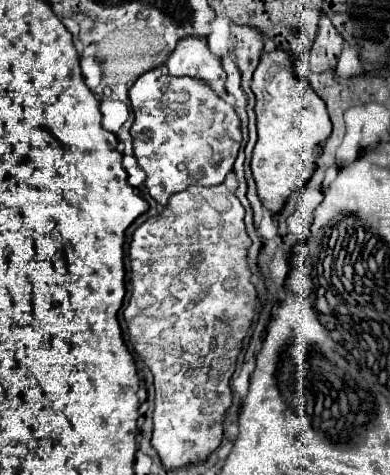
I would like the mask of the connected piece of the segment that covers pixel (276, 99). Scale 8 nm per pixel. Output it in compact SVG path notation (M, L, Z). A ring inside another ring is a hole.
M287 51L263 53L253 73L251 89L255 93L257 113L257 145L253 149L251 171L259 197L271 215L283 211L285 201L303 187L317 165L317 147L329 137L331 121L323 99L301 83L295 75L293 57Z

